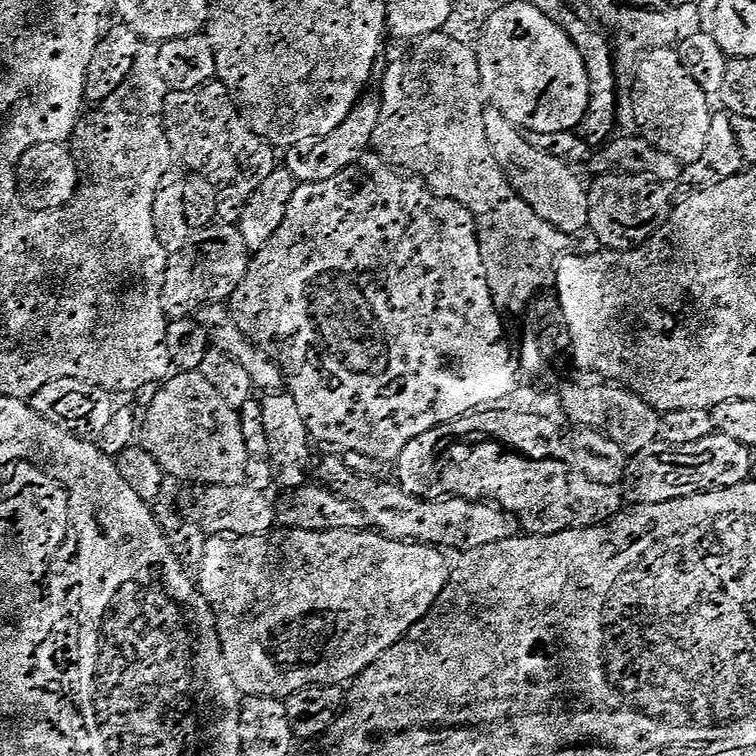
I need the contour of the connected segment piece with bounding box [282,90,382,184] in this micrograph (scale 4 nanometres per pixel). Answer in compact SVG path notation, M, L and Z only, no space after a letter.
M365 91L360 101L350 110L350 114L346 114L346 122L342 122L338 130L330 130L330 134L322 138L298 142L292 148L287 149L282 156L283 167L288 168L295 180L302 184L326 182L334 178L334 174L342 174L346 166L358 162L358 158L362 158L364 153L372 148L374 130L378 130L378 118L381 114L379 91Z

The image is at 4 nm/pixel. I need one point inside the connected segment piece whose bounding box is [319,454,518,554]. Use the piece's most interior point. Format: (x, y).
(448, 523)

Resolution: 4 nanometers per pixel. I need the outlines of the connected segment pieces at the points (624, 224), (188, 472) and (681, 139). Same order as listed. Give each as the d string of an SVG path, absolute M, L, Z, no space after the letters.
M613 174L610 176L598 176L591 181L588 188L588 205L590 206L590 218L588 228L601 240L605 249L614 252L630 252L634 248L645 244L653 234L668 220L672 213L674 200L668 197L669 189L659 180L650 180L647 176L626 176Z
M181 372L169 375L168 379L163 381L155 389L156 392L152 396L152 401L148 404L148 413L142 416L142 423L138 428L138 444L146 450L146 454L154 454L154 462L158 462L158 466L162 466L165 477L176 480L188 480L189 485L193 484L238 484L244 480L246 474L246 466L249 462L249 454L246 450L246 438L242 438L242 422L240 421L240 413L235 408L226 406L226 401L218 394L218 390L214 390L214 386L210 386L210 382L206 382L206 378L202 378L202 374L198 372Z
M675 47L654 48L644 53L635 65L636 81L632 84L632 112L636 115L639 135L658 150L666 150L670 158L678 158L682 166L699 165L704 159L706 137L710 135L713 105L710 97L686 74L679 51Z

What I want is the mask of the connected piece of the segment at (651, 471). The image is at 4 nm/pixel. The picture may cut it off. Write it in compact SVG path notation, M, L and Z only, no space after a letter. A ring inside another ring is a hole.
M719 434L702 438L702 442L690 442L690 446L670 446L657 442L629 459L622 492L627 499L628 496L632 499L633 505L638 505L670 502L699 492L738 486L751 477L748 475L752 472L752 456L753 449L742 442L734 442L734 438Z

